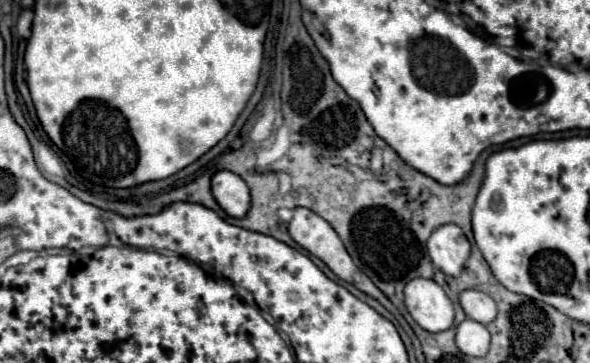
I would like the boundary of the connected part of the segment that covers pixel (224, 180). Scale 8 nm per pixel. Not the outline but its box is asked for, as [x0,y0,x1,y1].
[212,171,250,217]

